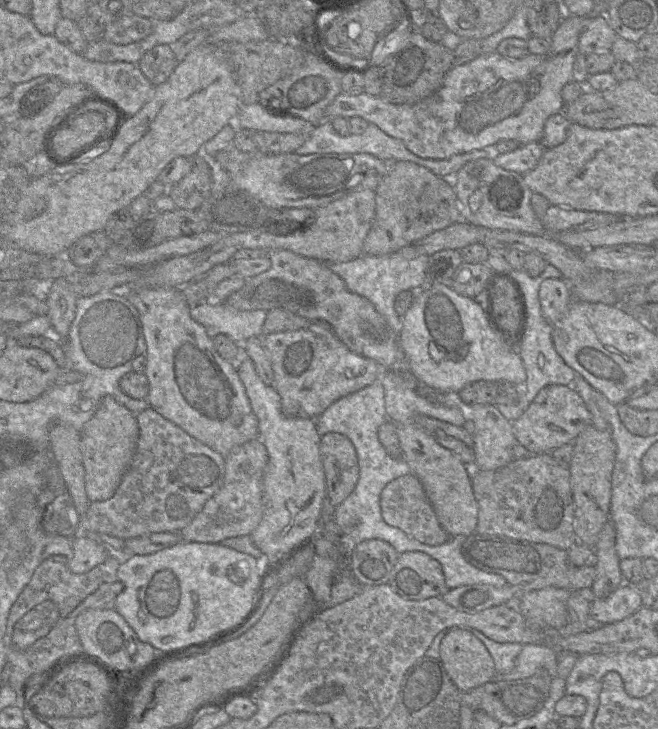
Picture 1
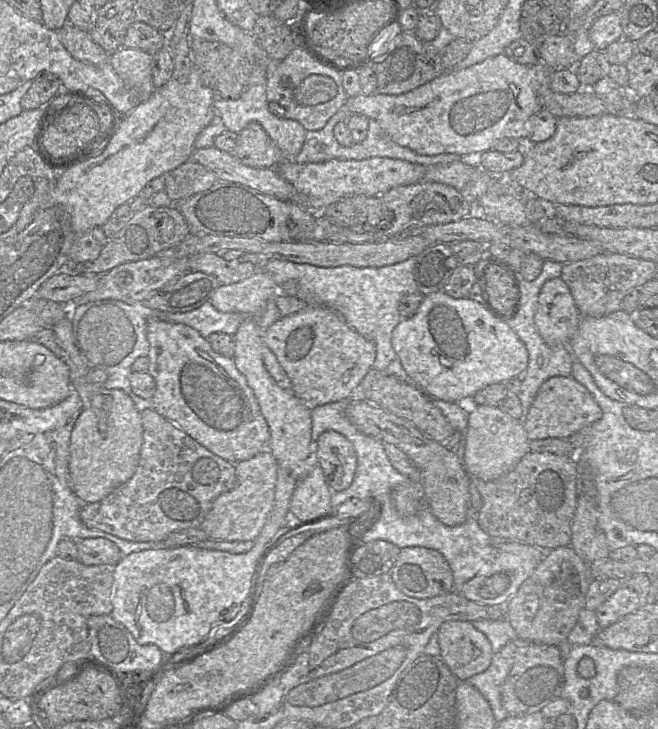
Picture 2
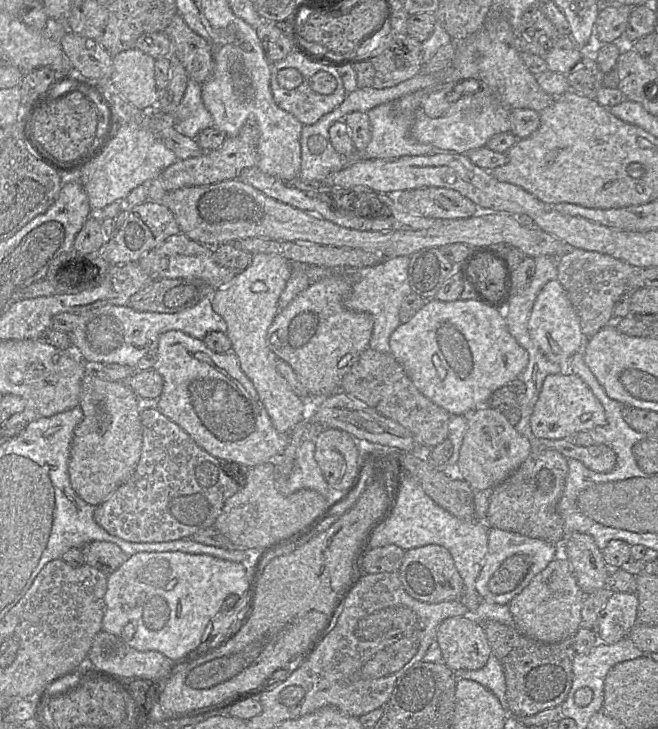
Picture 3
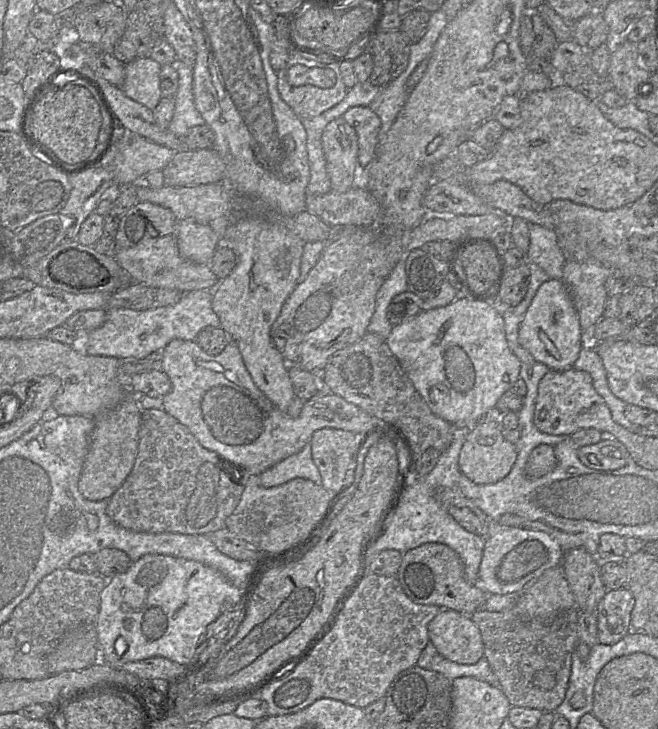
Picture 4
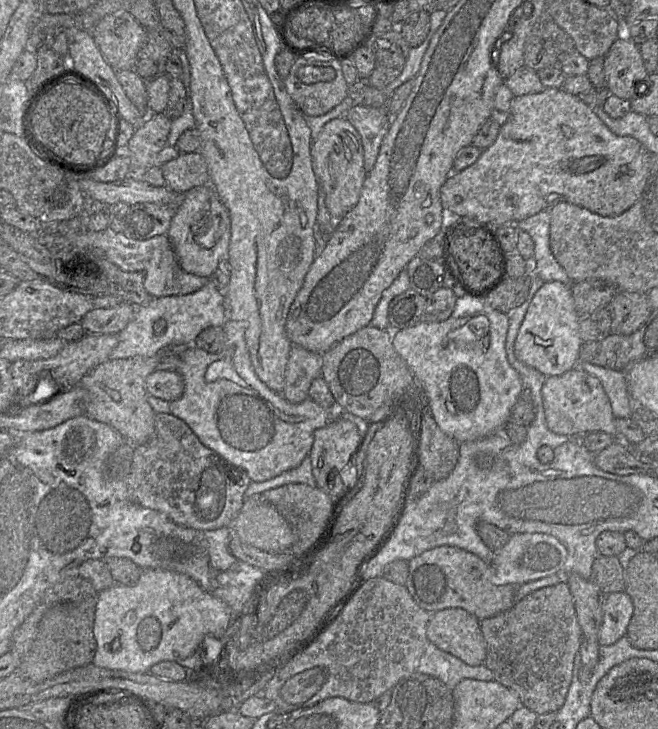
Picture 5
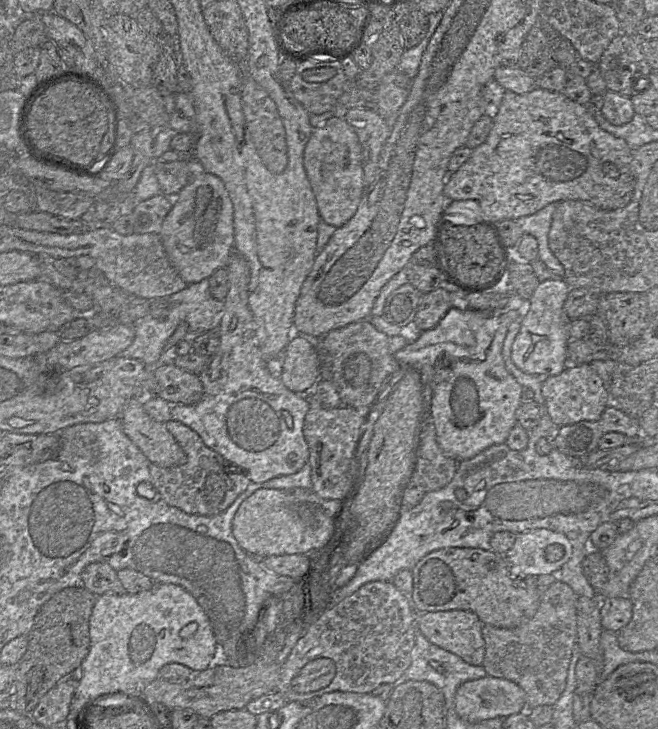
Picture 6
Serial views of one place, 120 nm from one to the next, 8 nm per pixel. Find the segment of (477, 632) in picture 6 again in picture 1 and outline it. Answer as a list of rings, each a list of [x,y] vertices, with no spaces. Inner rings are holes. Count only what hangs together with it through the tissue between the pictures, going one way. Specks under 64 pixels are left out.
[[[452,627],[440,644],[440,659],[460,692],[494,679],[494,661],[483,642],[470,631]]]

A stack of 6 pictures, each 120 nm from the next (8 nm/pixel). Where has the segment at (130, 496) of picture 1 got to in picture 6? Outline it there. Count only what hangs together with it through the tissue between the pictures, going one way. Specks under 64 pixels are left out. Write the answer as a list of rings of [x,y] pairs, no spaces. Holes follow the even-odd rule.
[[[171,419],[165,426],[184,450],[186,462],[175,467],[150,464],[151,481],[162,499],[189,514],[215,516],[225,511],[251,482],[245,471],[207,447],[199,435],[183,423]]]

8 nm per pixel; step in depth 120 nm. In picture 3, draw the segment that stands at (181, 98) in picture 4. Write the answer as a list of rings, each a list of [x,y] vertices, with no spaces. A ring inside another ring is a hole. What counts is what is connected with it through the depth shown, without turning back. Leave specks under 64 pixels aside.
[[[189,79],[180,104],[171,114],[175,129],[192,139],[196,139],[202,130],[214,126],[213,117],[202,100],[201,84],[192,79]]]

